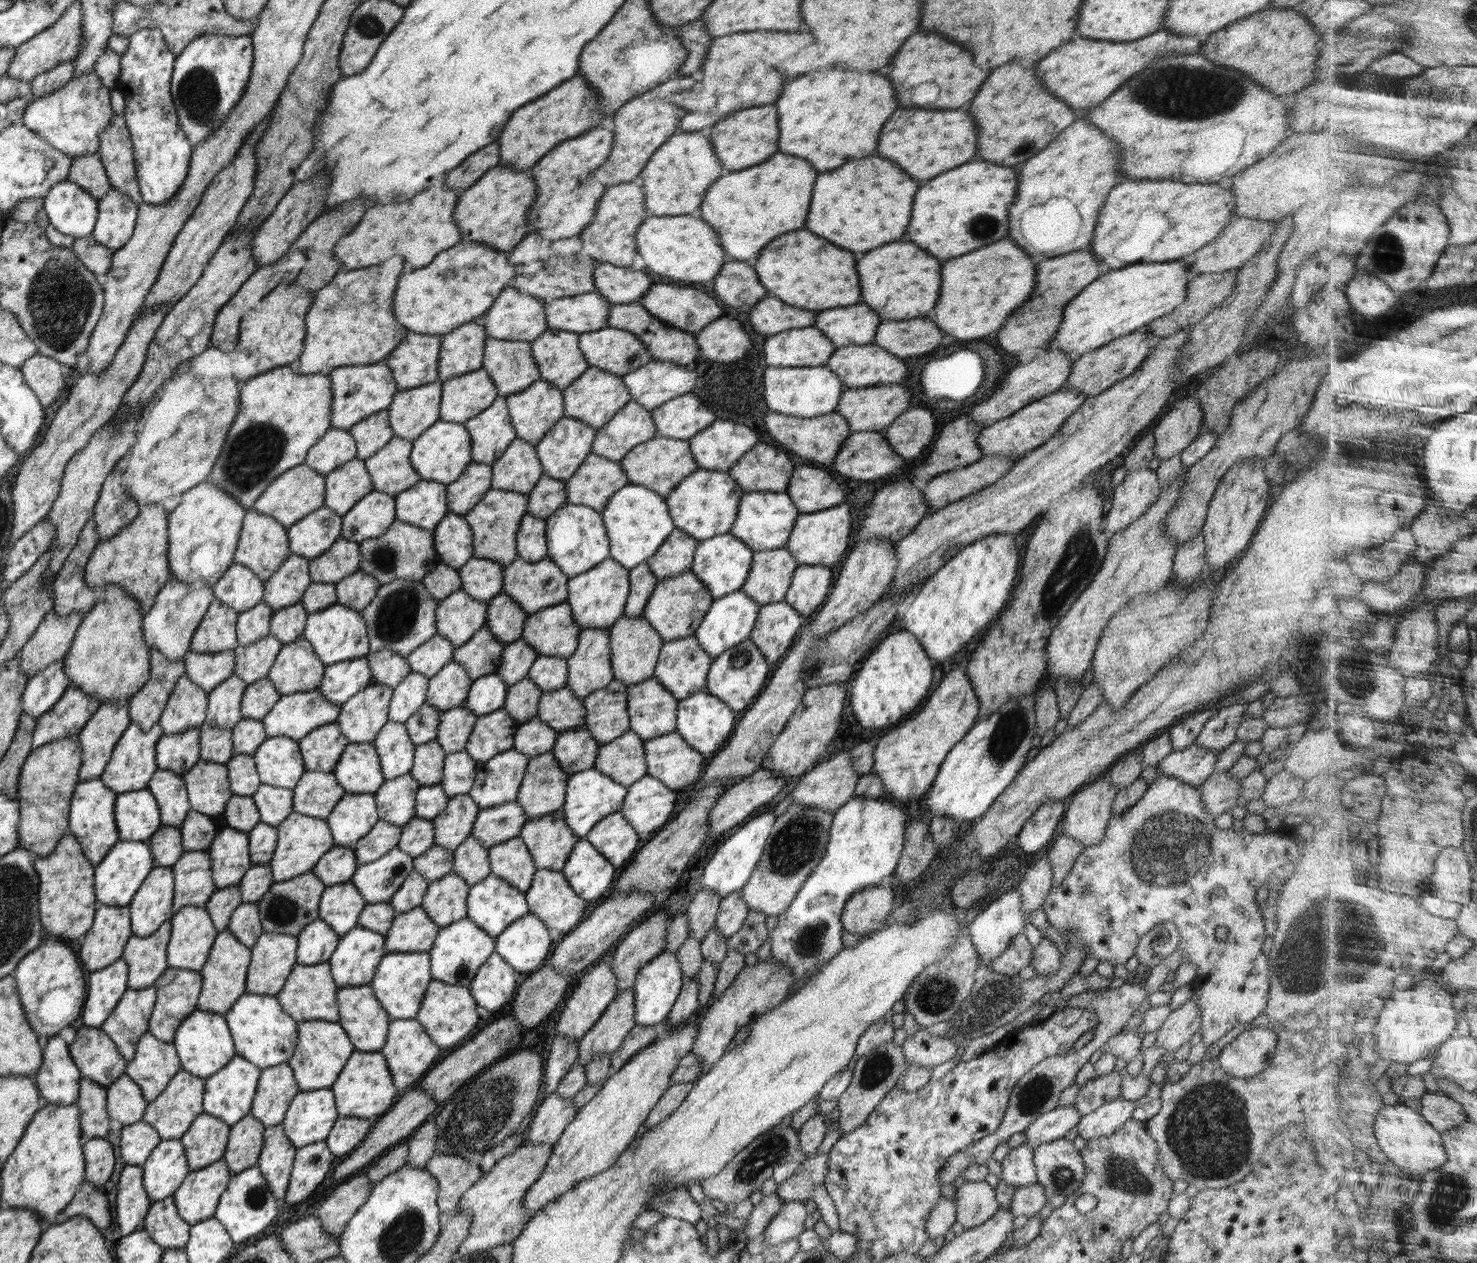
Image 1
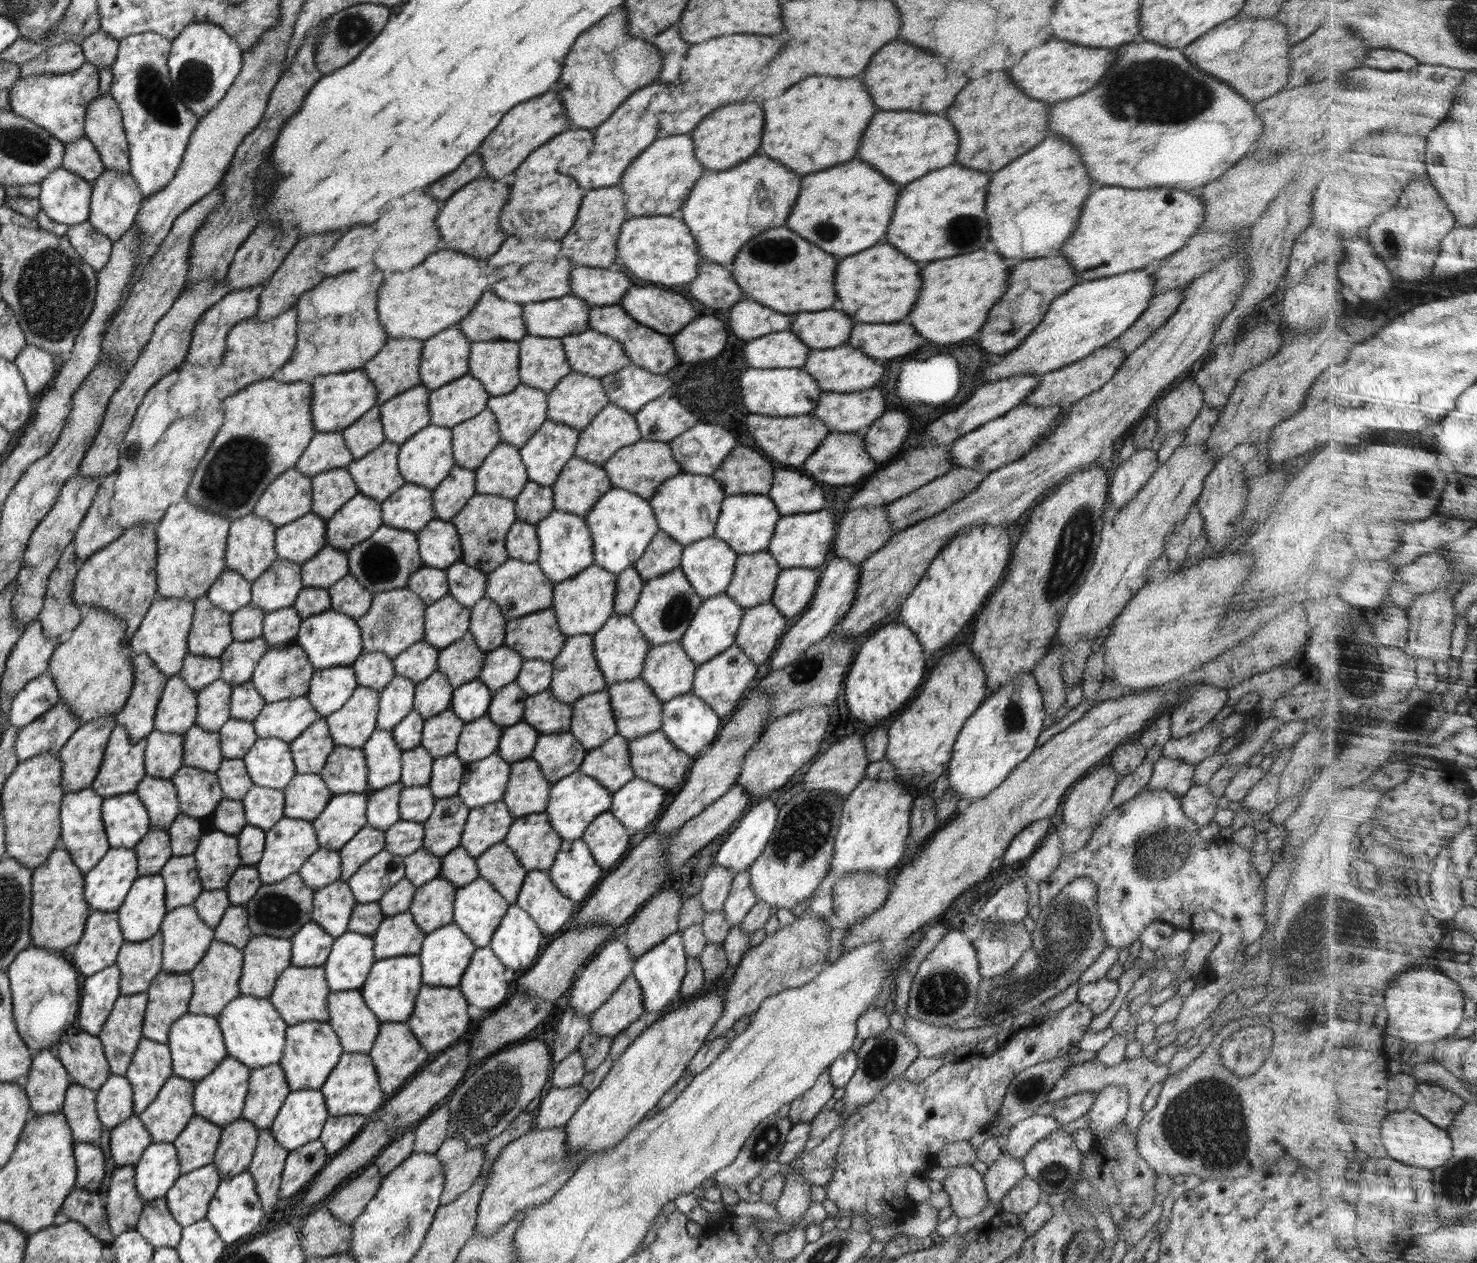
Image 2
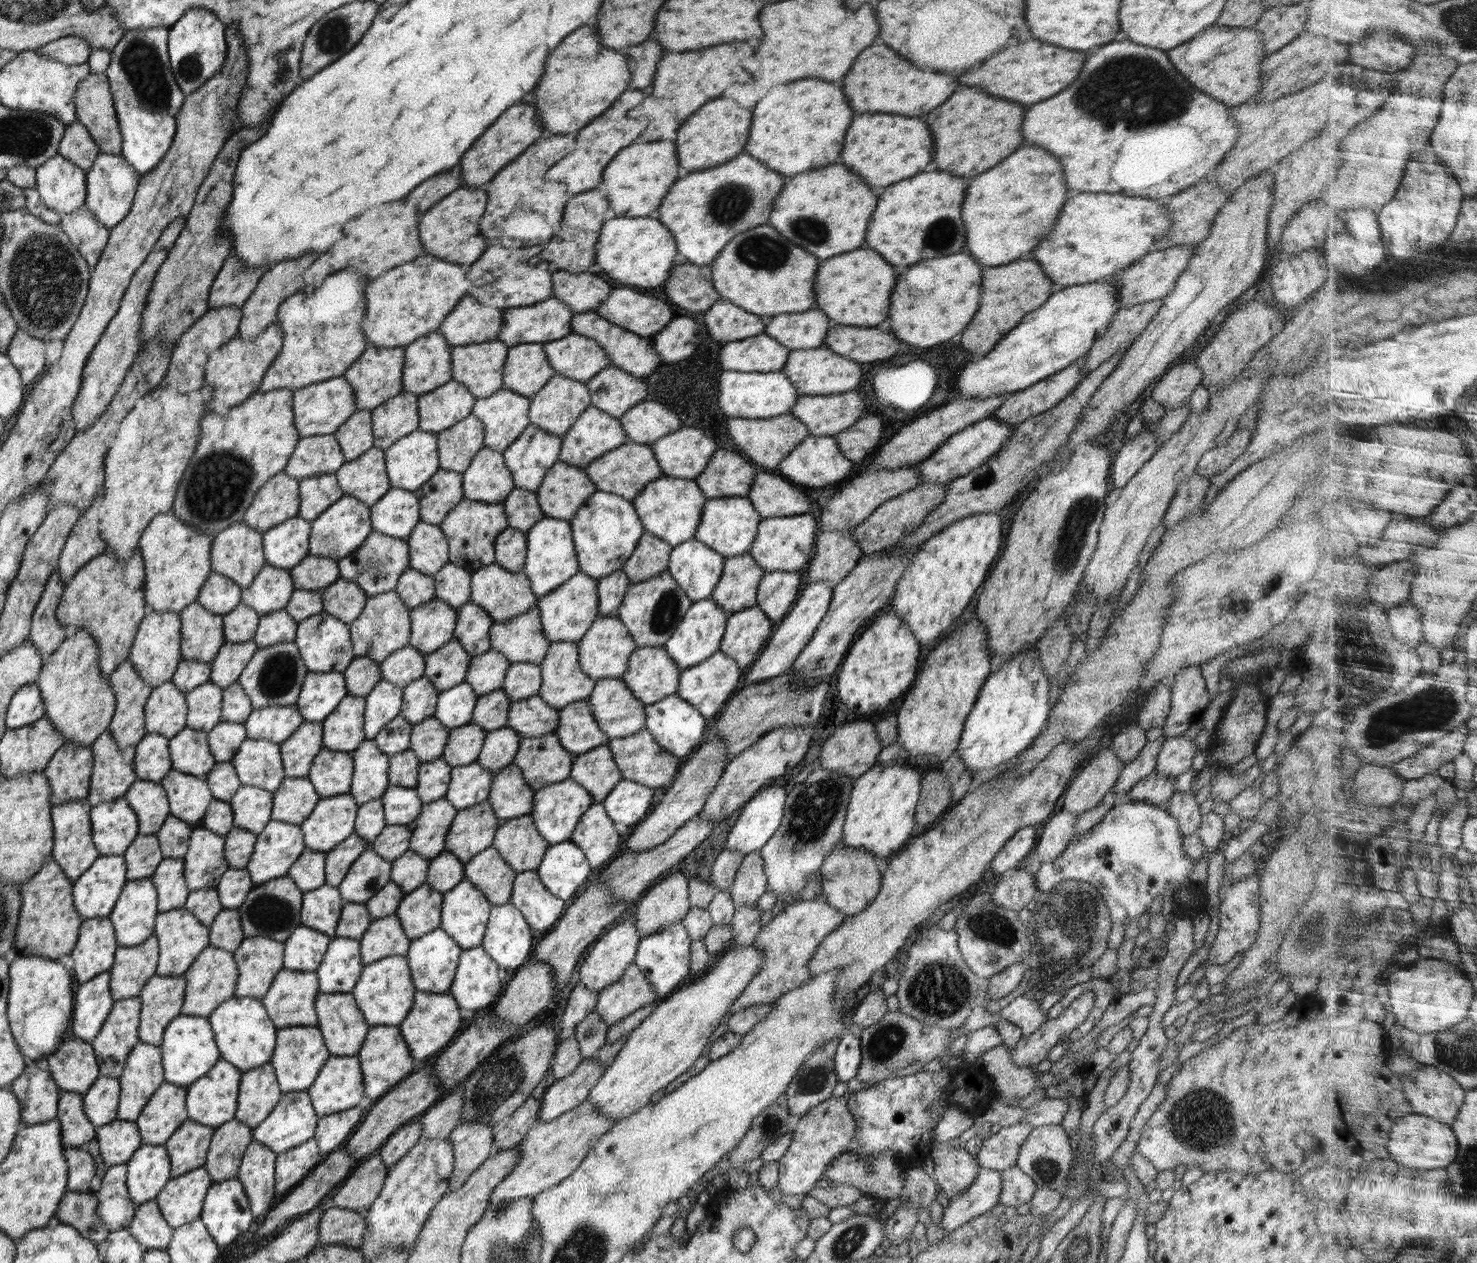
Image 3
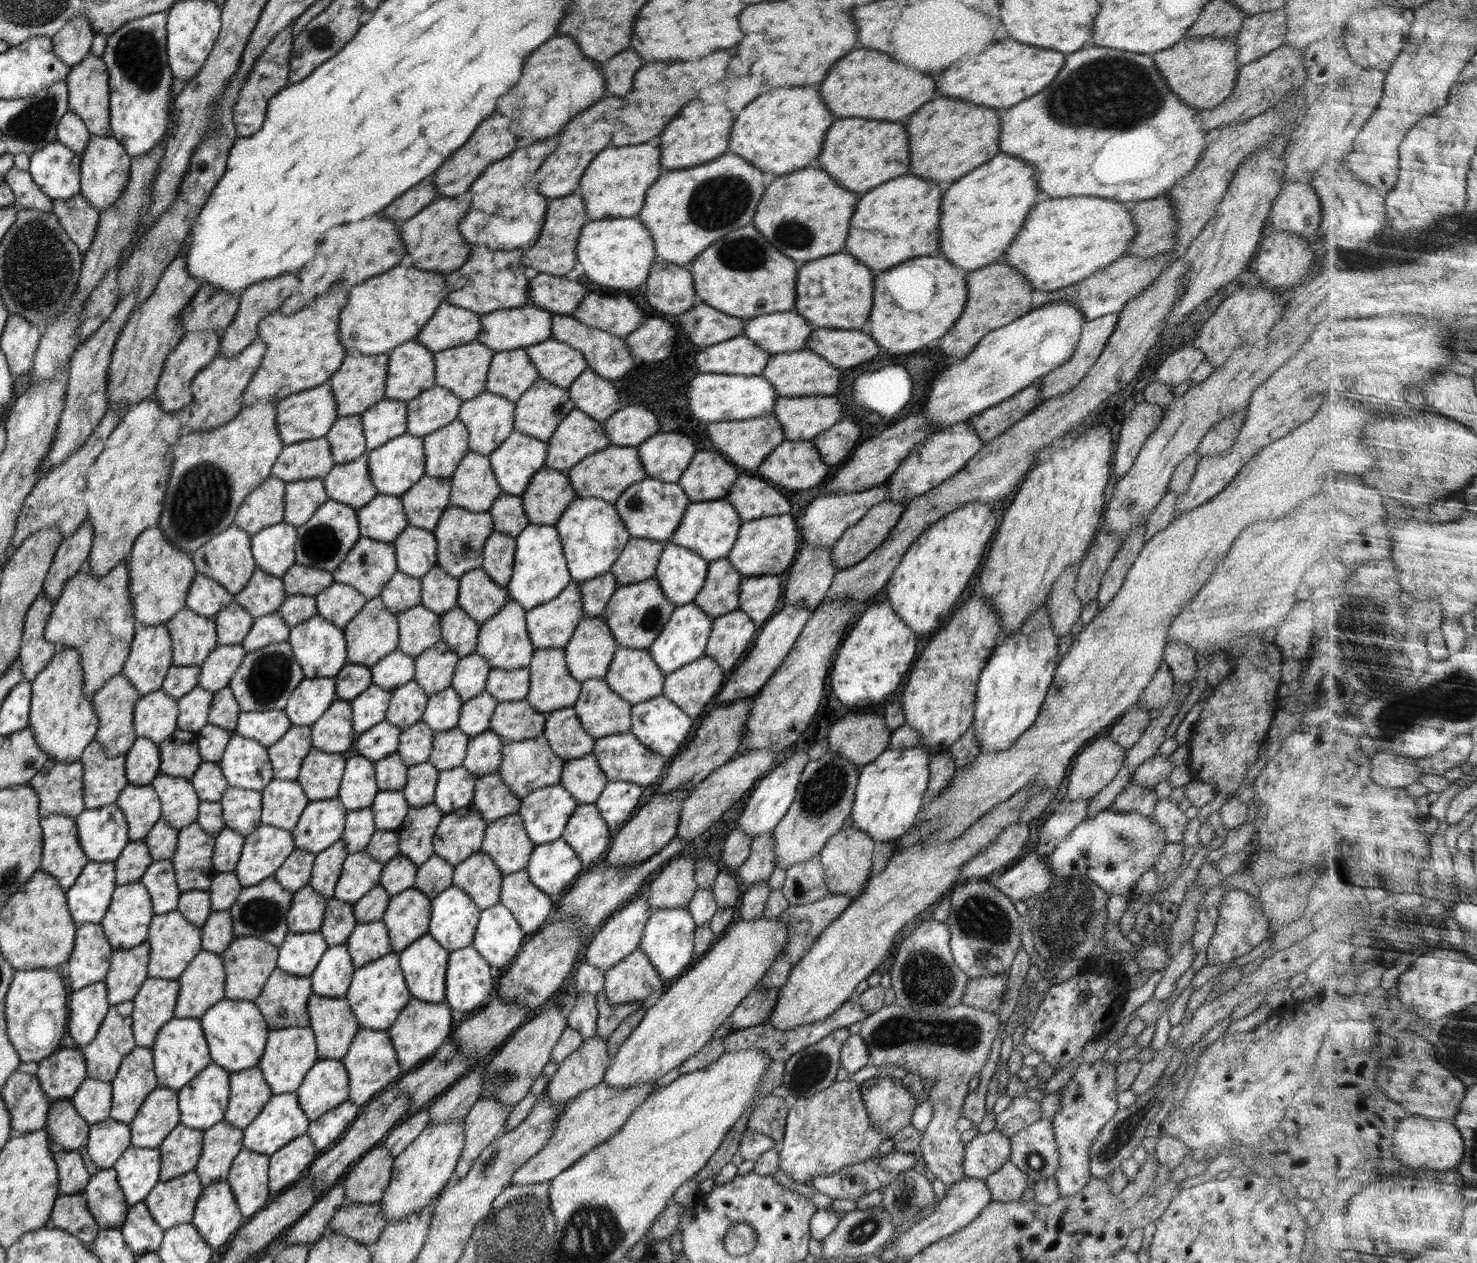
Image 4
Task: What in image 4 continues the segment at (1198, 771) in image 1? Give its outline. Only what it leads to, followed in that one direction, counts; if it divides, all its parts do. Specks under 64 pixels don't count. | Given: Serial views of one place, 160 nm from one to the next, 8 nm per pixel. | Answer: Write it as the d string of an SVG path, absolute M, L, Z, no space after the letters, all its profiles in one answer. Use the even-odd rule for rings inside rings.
M1132 781L1122 789L1120 794L1116 795L1108 810L1137 812L1144 816L1151 816L1157 802L1153 787L1142 786Z

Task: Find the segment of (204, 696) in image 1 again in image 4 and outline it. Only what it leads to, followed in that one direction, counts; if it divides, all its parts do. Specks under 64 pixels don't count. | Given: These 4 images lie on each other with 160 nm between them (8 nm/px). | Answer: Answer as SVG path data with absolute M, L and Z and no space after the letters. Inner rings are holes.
M161 688L140 697L133 708L133 727L137 737L143 736L154 744L167 739L177 729L177 699L168 696Z

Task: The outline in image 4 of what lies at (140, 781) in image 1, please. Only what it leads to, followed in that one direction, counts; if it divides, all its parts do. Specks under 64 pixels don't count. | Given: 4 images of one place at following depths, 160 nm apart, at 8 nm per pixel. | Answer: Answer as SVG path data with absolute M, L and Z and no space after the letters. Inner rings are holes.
M92 741L79 759L83 764L84 802L88 809L112 804L129 783L126 778L126 756L108 758L99 742Z

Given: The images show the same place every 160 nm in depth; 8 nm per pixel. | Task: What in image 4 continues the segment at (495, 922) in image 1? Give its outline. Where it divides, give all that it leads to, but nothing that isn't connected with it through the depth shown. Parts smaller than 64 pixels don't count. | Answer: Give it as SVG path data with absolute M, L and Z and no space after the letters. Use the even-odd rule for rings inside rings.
M457 886L445 888L436 898L431 900L431 907L428 933L442 948L455 951L472 944L477 920L480 918L482 910L476 906L476 903L466 892Z

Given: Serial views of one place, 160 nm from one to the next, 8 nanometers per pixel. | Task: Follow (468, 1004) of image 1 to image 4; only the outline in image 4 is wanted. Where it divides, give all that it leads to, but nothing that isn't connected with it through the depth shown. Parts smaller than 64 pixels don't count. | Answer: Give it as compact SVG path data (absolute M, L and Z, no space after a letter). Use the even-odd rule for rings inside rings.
M413 997L404 1006L394 1025L387 1030L396 1051L400 1070L406 1072L406 1070L416 1068L416 1064L420 1064L422 1060L430 1058L438 1047L448 1041L452 1033L452 1015L450 1015L450 1011L451 1009L446 1002L428 1003Z

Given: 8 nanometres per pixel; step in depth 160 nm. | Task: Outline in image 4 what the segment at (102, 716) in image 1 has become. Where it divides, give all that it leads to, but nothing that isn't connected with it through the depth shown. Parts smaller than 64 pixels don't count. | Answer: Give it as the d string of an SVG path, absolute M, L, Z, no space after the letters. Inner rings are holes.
M50 758L29 780L39 800L40 818L52 814L77 817L85 808L83 791L83 764L70 764Z

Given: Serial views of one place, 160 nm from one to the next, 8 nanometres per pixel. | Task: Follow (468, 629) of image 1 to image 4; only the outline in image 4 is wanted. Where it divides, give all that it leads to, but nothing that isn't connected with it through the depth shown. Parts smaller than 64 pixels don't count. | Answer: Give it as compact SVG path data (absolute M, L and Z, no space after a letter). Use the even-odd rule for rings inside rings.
M416 605L397 615L399 641L397 648L408 656L421 652L441 640L442 616Z

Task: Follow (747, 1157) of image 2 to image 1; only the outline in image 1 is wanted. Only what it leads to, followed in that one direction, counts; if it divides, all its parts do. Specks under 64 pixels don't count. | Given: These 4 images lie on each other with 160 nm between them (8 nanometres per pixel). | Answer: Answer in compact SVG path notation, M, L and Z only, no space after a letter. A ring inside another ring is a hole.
M780 1124L757 1136L746 1148L743 1148L716 1176L702 1179L701 1187L705 1196L711 1200L720 1200L724 1204L738 1204L749 1198L755 1190L760 1190L770 1179L776 1167L786 1162L803 1162L808 1157L799 1147L797 1132L791 1127Z

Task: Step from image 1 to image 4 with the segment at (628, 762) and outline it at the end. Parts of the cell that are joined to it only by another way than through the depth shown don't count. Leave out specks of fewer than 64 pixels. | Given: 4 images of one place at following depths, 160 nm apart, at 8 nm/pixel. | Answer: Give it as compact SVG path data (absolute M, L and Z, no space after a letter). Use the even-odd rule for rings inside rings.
M591 753L566 761L559 784L570 792L578 804L595 804L608 781L598 759Z

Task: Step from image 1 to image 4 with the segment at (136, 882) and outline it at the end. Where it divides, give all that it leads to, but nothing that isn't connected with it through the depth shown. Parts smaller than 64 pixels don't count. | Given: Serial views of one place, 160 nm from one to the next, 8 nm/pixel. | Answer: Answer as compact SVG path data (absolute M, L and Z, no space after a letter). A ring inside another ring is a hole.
M88 861L76 882L65 892L74 922L98 924L107 913L116 888L113 862Z

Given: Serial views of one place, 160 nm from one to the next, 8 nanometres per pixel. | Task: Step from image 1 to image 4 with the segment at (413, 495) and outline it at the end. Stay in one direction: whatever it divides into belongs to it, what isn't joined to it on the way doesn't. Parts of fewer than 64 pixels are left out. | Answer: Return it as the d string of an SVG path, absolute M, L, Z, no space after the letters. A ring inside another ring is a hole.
M378 495L356 511L360 523L360 537L384 543L394 543L407 528L408 519L399 497Z

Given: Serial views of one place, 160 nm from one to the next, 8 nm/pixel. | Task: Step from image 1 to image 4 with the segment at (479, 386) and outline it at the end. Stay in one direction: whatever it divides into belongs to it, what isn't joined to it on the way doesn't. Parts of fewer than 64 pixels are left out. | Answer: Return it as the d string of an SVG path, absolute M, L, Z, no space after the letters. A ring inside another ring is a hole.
M434 385L407 401L407 429L412 436L426 436L458 416L462 399L447 388Z

